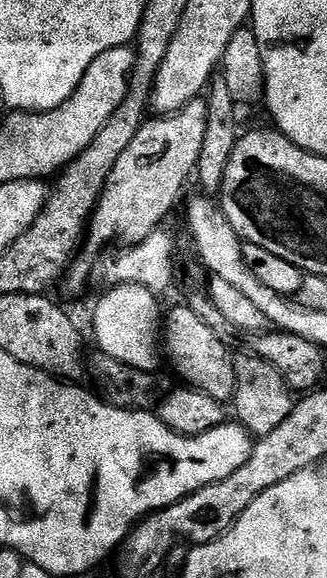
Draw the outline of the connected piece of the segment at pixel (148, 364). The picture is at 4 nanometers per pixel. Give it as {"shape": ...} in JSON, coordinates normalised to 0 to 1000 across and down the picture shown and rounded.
{"shape":[[[425,491],[349,493],[297,522],[284,536],[284,578],[297,583],[294,604],[416,640],[477,642],[480,625],[498,619],[498,535],[483,510]]]}

